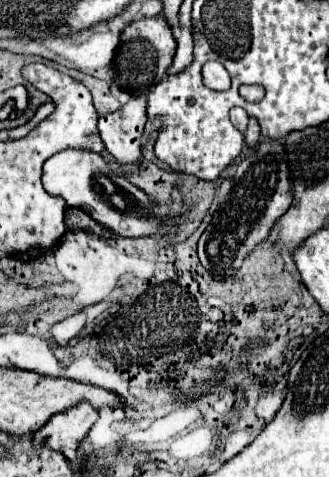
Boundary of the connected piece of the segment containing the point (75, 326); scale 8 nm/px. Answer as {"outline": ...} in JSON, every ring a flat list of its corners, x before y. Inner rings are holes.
{"outline":[[76,313,76,315,60,321,58,325,54,325,52,335,56,337,56,343,66,345,84,327,84,323,86,323,86,313]]}

